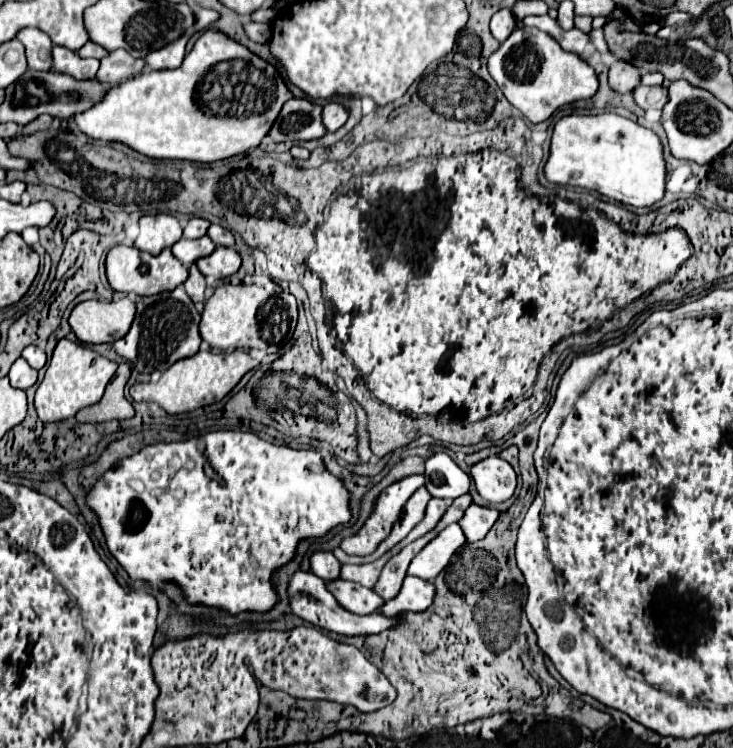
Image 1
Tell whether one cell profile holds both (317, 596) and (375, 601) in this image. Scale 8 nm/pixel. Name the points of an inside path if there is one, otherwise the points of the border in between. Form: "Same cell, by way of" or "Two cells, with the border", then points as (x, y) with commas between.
Two cells, with the border (326, 582), (326, 590), (347, 611), (362, 616), (378, 612)

